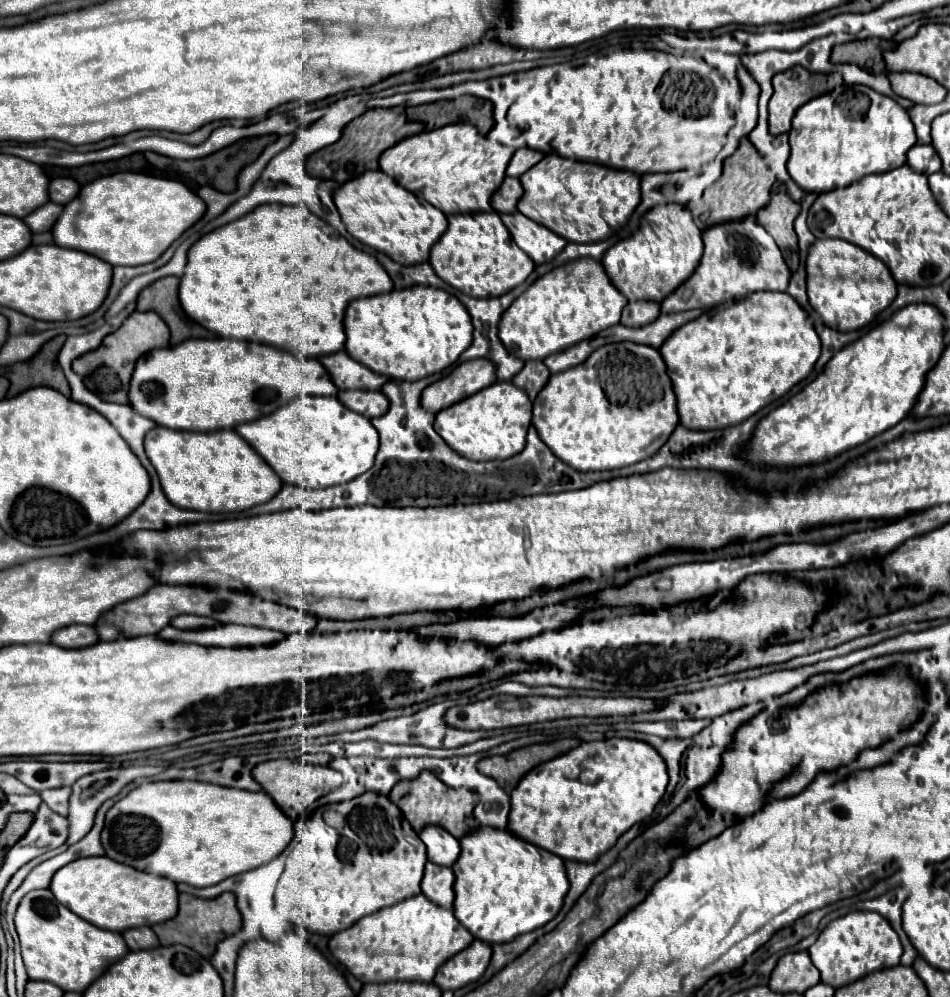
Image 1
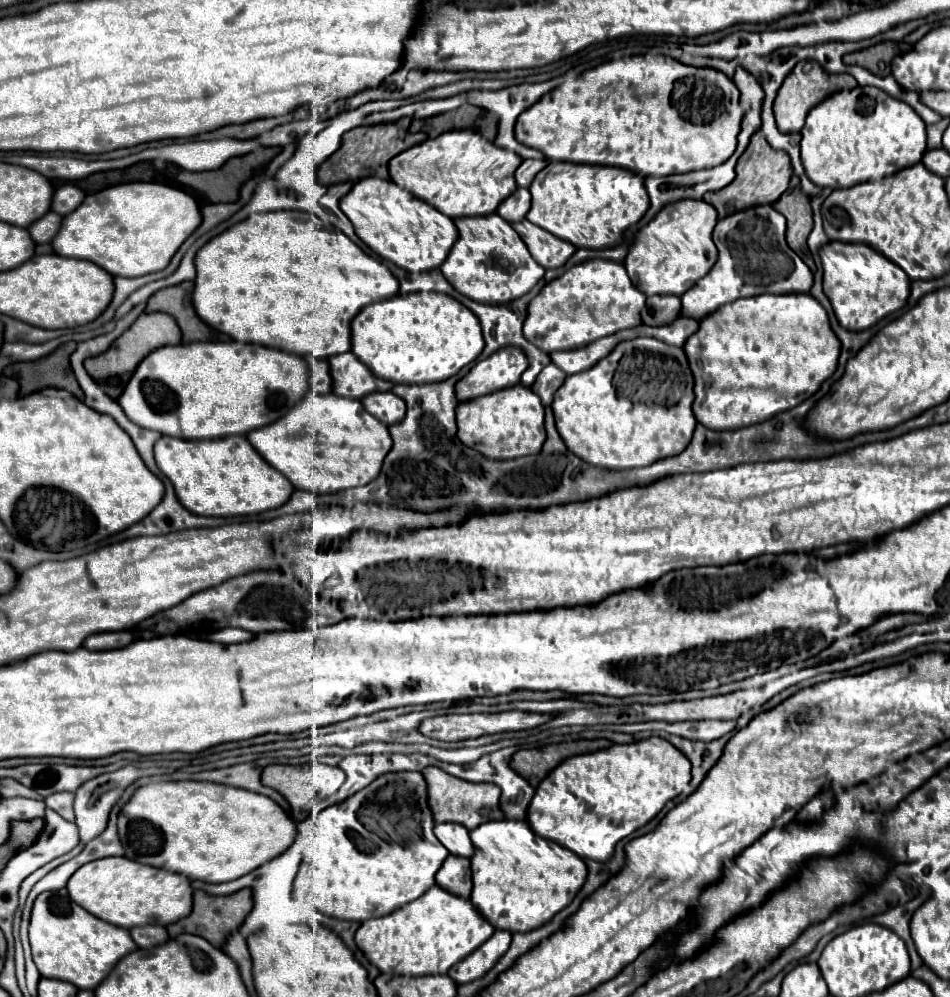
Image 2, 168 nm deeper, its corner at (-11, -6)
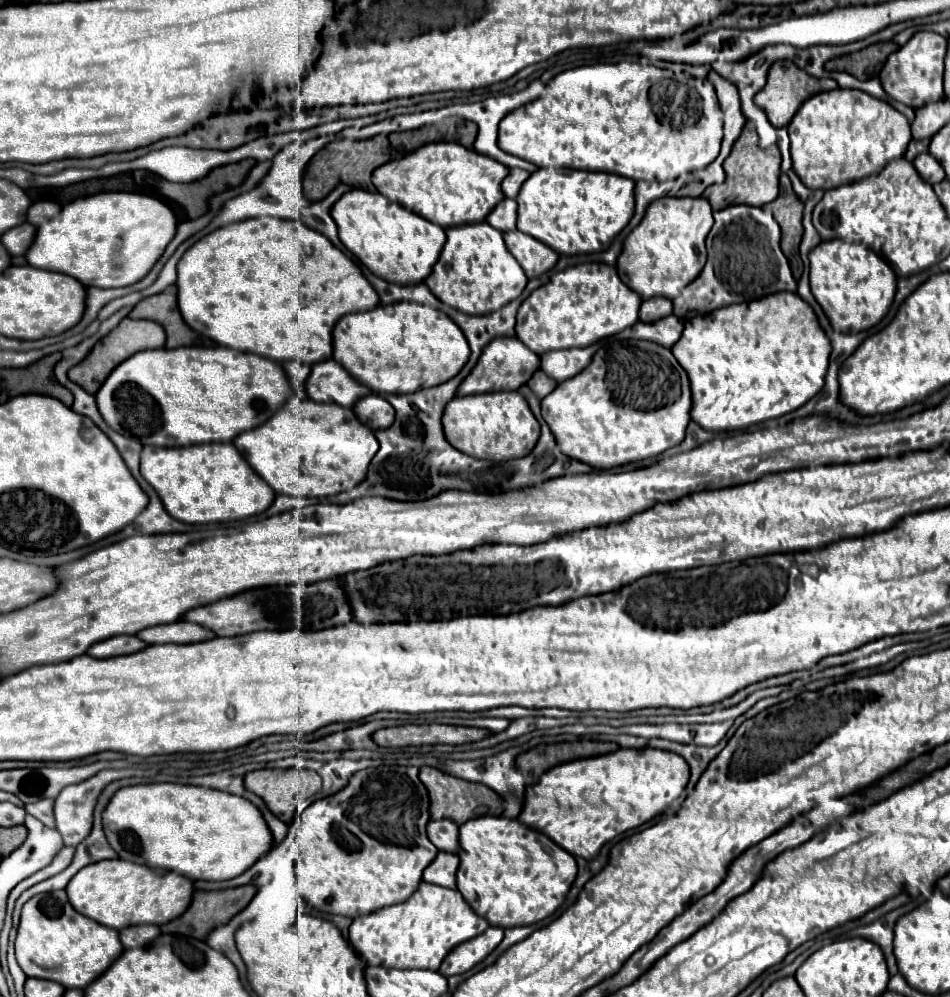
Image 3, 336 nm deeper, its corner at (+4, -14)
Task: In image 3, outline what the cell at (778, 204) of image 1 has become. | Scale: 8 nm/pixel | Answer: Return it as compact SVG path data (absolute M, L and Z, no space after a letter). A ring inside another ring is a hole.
M786 174L780 176L778 198L774 202L766 204L764 210L772 212L776 222L780 224L780 228L782 228L782 252L790 260L794 276L800 278L804 266L802 266L802 260L800 260L800 254L798 254L798 246L800 246L800 240L802 240L802 232L804 232L804 228L802 228L804 204L800 202L796 192L792 190L790 178Z

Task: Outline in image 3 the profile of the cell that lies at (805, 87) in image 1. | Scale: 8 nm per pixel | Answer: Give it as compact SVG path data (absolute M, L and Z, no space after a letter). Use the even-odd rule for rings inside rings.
M778 60L778 62L774 62L774 64L770 66L770 70L768 70L768 82L766 82L766 86L754 96L754 102L756 102L762 110L766 110L768 120L770 120L772 126L784 128L784 126L788 126L788 122L792 120L792 116L798 112L798 108L800 108L800 104L802 104L804 100L808 100L810 96L814 96L814 94L818 94L818 92L834 90L834 88L838 88L838 84L836 84L832 78L814 78L814 76L806 74L804 70L800 70L794 62L790 62L790 60Z

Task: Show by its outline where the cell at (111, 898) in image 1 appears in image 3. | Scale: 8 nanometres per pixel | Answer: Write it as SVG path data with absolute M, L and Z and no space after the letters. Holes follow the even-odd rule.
M120 858L100 860L82 868L66 886L72 906L110 928L126 928L134 924L166 924L186 912L192 902L194 882L176 874L172 870L158 870L150 866L136 866L134 862L124 862Z

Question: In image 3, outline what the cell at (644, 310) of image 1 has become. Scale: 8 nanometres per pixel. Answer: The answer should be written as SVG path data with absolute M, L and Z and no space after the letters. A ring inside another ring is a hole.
M656 296L656 298L644 300L640 306L640 320L642 322L656 322L668 314L672 314L672 300L670 298Z

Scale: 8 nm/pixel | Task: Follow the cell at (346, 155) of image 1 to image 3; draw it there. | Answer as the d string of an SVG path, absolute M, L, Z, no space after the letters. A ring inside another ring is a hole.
M386 134L374 136L370 140L336 140L324 146L308 164L304 176L302 176L302 186L304 194L310 202L318 202L320 198L326 198L338 184L348 184L354 188L364 188L364 190L376 190L374 184L370 182L372 172L386 164L392 158L392 144L388 142Z

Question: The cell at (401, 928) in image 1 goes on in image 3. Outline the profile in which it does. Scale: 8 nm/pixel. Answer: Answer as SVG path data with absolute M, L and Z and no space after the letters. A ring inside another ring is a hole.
M420 882L418 890L406 902L354 918L350 924L350 942L370 966L438 970L454 946L482 934L488 926L488 920L478 916L458 890Z

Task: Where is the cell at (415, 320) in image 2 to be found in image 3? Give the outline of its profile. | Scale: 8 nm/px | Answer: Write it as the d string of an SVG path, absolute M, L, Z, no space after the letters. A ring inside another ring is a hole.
M396 302L388 306L380 304L366 312L346 314L336 322L332 338L334 338L332 358L340 362L348 370L348 374L352 374L352 378L364 382L364 386L378 394L404 394L444 384L446 380L454 378L470 358L470 346L462 330L444 312L418 302Z

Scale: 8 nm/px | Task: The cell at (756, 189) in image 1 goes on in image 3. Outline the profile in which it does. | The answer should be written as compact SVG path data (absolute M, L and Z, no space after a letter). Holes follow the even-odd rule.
M746 122L738 142L732 146L730 156L724 162L726 180L716 186L708 186L704 190L704 198L710 200L712 210L722 210L732 204L748 204L748 206L764 206L778 196L778 176L780 176L780 150L778 146L762 148L758 144L758 134L752 122Z

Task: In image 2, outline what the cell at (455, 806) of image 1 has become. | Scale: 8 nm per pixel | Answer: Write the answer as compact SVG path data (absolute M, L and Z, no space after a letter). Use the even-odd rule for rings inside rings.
M425 768L423 778L427 782L427 804L431 806L435 824L443 824L443 822L453 822L453 824L461 824L465 826L469 832L475 830L477 826L481 826L483 822L491 822L491 820L503 820L503 812L499 810L499 794L501 790L495 784L473 784L473 782L463 782L455 776L449 776L447 772L439 770L439 768Z

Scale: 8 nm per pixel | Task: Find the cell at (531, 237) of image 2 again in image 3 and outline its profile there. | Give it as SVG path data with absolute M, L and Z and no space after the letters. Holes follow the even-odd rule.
M520 230L506 232L504 242L528 278L538 278L558 262L558 254L552 248Z

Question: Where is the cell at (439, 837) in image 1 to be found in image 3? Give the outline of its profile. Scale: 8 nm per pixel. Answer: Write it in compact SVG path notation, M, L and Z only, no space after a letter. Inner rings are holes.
M448 818L428 822L428 838L438 850L452 852L452 854L456 854L460 850L460 846L458 846L458 826Z

